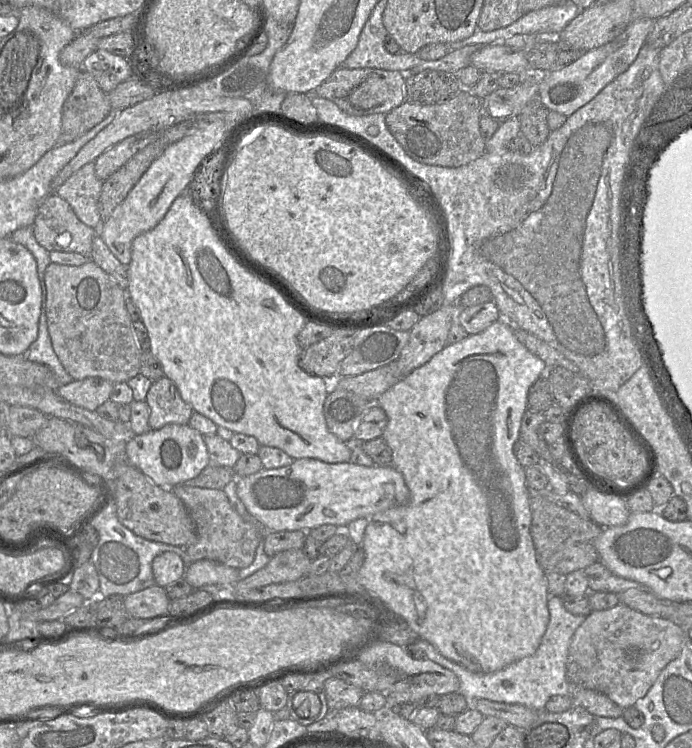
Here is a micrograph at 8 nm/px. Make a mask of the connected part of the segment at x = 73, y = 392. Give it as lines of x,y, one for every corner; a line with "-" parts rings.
85,378
60,385
57,394
73,405
95,411
110,399
114,383
102,378

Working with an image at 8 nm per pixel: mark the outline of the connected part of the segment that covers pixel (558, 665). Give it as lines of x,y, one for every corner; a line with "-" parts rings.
549,596
548,609
550,614
549,623
541,643
536,652
528,657
518,660
509,666
490,673
476,673
468,670
464,666
445,657
432,643
424,638
419,638
414,643
421,648
428,659
454,672
460,680
459,693
465,698
481,698
493,702
507,704
521,704
532,710
543,711
547,701
556,695
568,696
571,694
571,682
567,677
567,659
569,646
572,637
578,627
584,622
586,616
574,615
564,607
563,598
560,596

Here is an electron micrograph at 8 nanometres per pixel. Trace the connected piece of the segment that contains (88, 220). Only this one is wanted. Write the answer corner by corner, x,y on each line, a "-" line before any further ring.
90,162
74,172
53,192
64,199
78,219
95,229
97,234
104,223
99,212
99,198
103,182
95,174
94,162

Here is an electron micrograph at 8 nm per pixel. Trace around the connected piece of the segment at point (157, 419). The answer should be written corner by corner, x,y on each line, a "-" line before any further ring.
166,376
152,381
146,396
149,406
149,426
158,430
167,424
187,425
193,408
184,402
175,384

